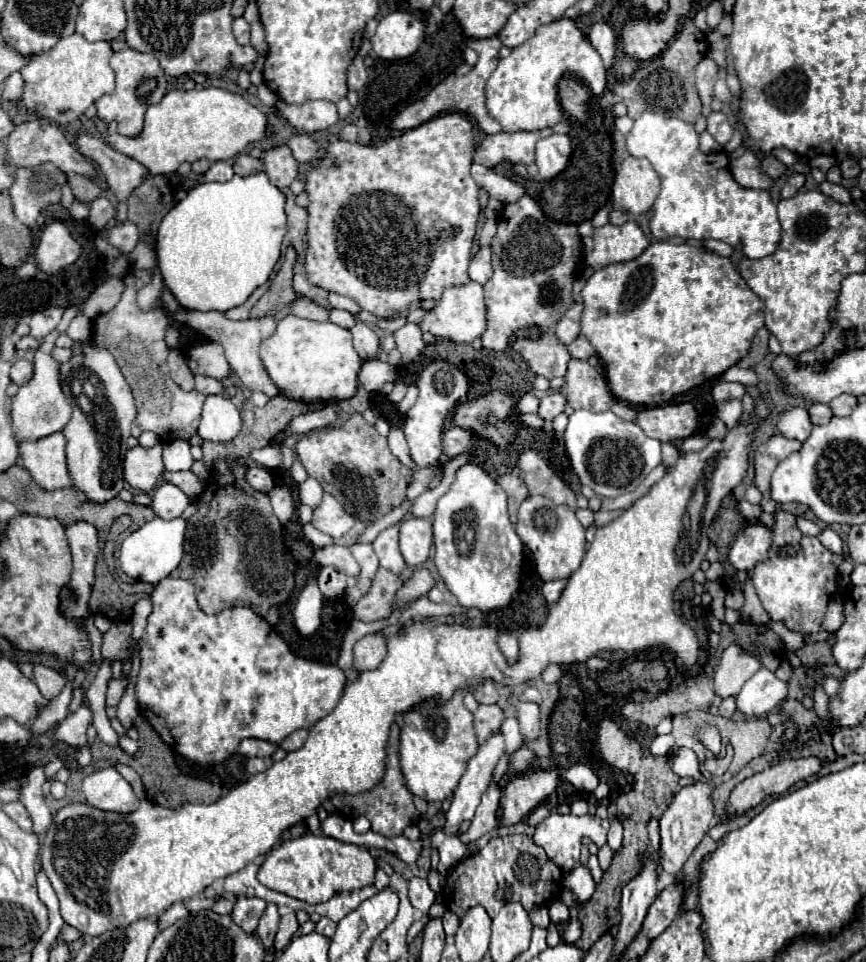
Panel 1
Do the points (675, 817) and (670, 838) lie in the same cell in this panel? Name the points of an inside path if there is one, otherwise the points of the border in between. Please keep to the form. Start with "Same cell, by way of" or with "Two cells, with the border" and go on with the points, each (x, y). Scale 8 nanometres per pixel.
Same cell, by way of (670, 819), (664, 830)

